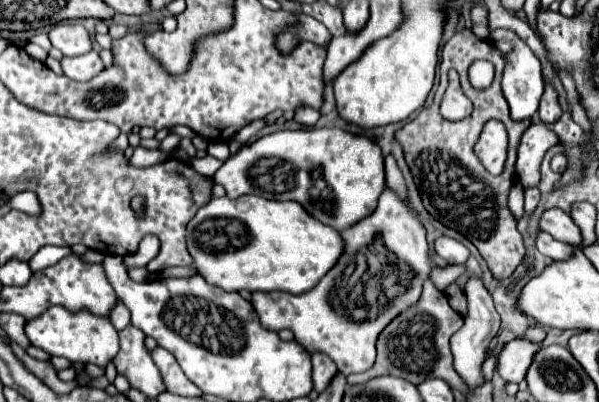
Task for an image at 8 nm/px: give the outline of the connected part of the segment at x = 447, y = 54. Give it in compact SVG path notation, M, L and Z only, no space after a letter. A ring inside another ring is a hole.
M471 29L457 31L441 51L440 82L433 103L421 109L411 123L407 123L403 129L397 131L397 141L403 147L405 161L411 169L413 181L421 193L425 209L437 221L467 237L479 249L481 257L487 261L495 279L511 277L525 257L523 237L517 231L517 223L507 207L507 195L511 185L515 183L515 159L521 135L525 133L525 127L531 124L530 118L525 121L513 121L509 115L509 105L501 89L503 67L505 67L505 57L491 41L475 37ZM477 59L487 59L495 65L495 81L485 91L473 89L467 79L467 69ZM451 67L455 67L457 73L461 75L461 89L473 101L471 117L461 121L447 121L439 113L441 95L447 89L448 72ZM491 119L501 121L509 131L509 163L505 165L505 173L497 177L487 173L487 169L473 153L473 145L477 143L483 125Z

